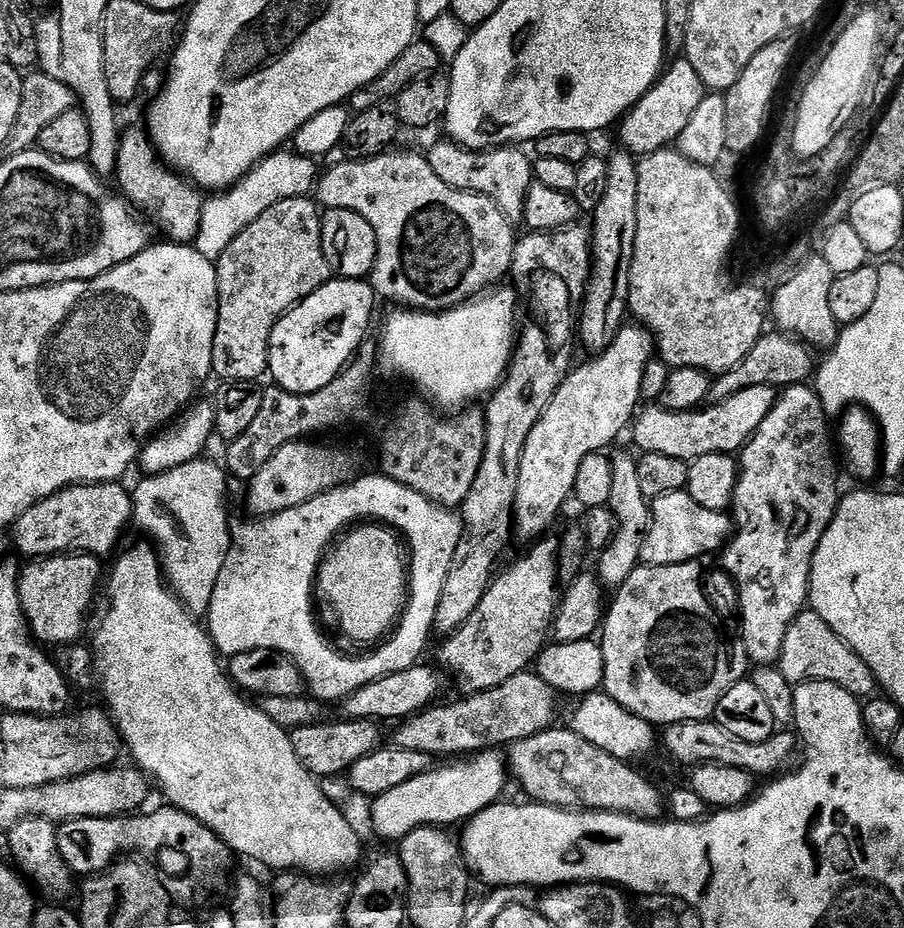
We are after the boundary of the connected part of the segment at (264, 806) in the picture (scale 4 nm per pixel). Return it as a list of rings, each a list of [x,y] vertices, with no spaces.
[[[148,542],[136,544],[129,552],[121,551],[111,561],[112,573],[107,573],[106,588],[108,584],[108,605],[100,612],[96,625],[91,625],[92,644],[90,651],[94,657],[94,676],[101,680],[100,692],[104,695],[103,707],[116,723],[120,731],[120,739],[123,747],[133,756],[135,767],[151,778],[158,787],[164,791],[164,796],[169,805],[180,808],[186,814],[190,814],[198,822],[202,822],[220,839],[237,857],[249,856],[268,868],[277,868],[284,872],[287,868],[297,868],[297,873],[307,874],[312,878],[332,878],[335,872],[344,872],[347,868],[355,869],[361,863],[360,836],[352,829],[352,824],[336,809],[336,804],[320,789],[321,781],[312,776],[298,762],[296,746],[292,742],[289,729],[278,726],[278,722],[270,722],[266,714],[246,699],[232,683],[221,657],[212,644],[212,638],[208,635],[205,625],[197,617],[193,616],[175,592],[168,587],[163,569],[160,567],[160,559],[154,551],[153,545]]]

